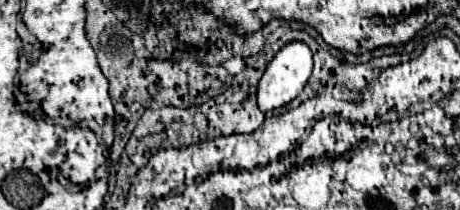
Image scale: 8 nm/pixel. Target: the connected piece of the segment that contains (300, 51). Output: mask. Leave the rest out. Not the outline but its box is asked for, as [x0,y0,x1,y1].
[258,43,312,111]

